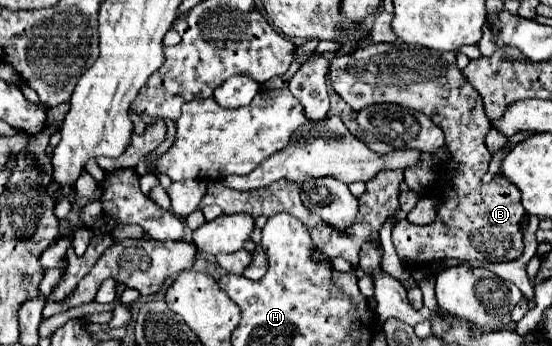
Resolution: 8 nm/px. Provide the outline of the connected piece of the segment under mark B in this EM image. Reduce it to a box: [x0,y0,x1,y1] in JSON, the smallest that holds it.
[329,43,525,269]

